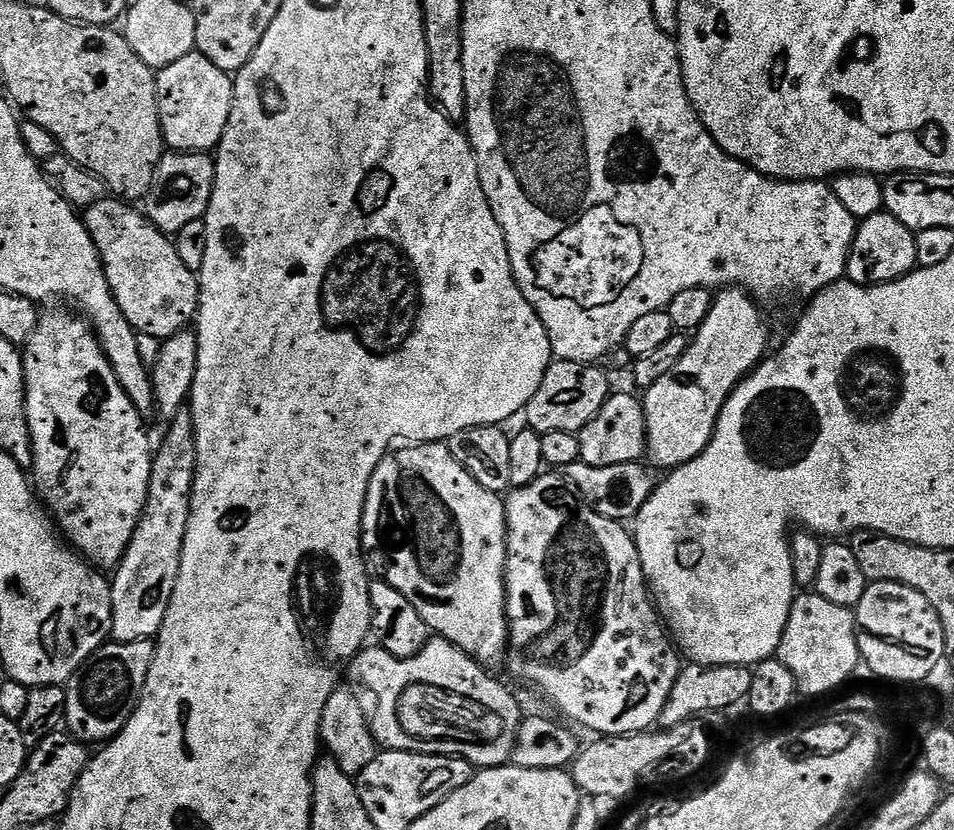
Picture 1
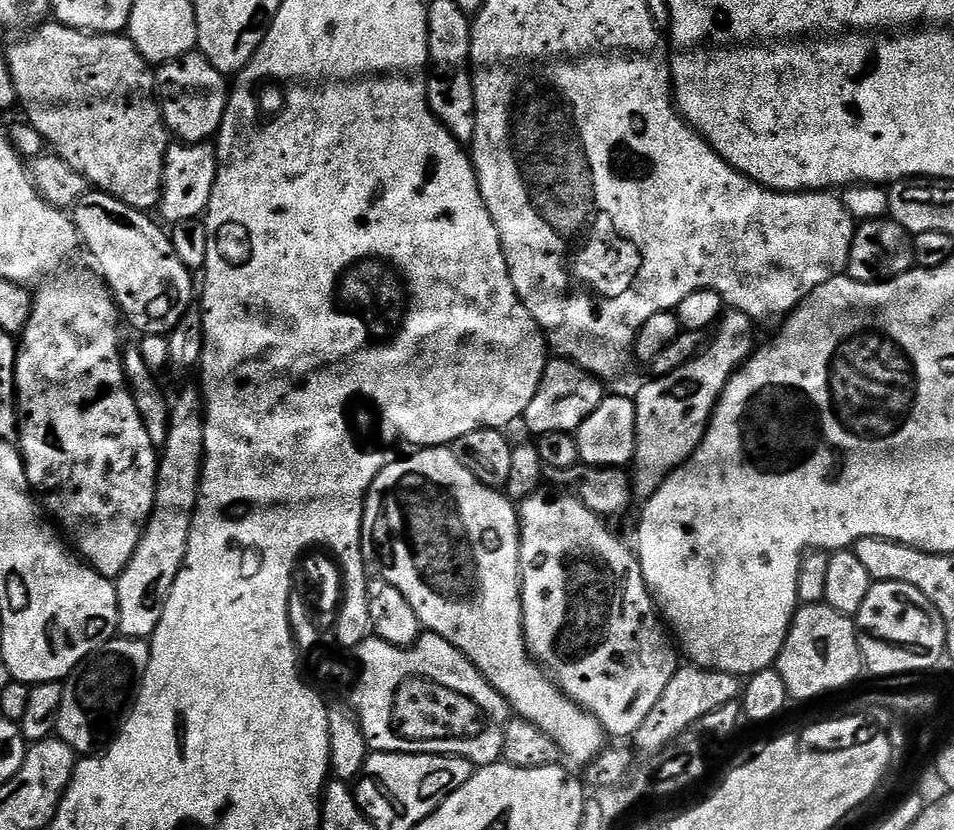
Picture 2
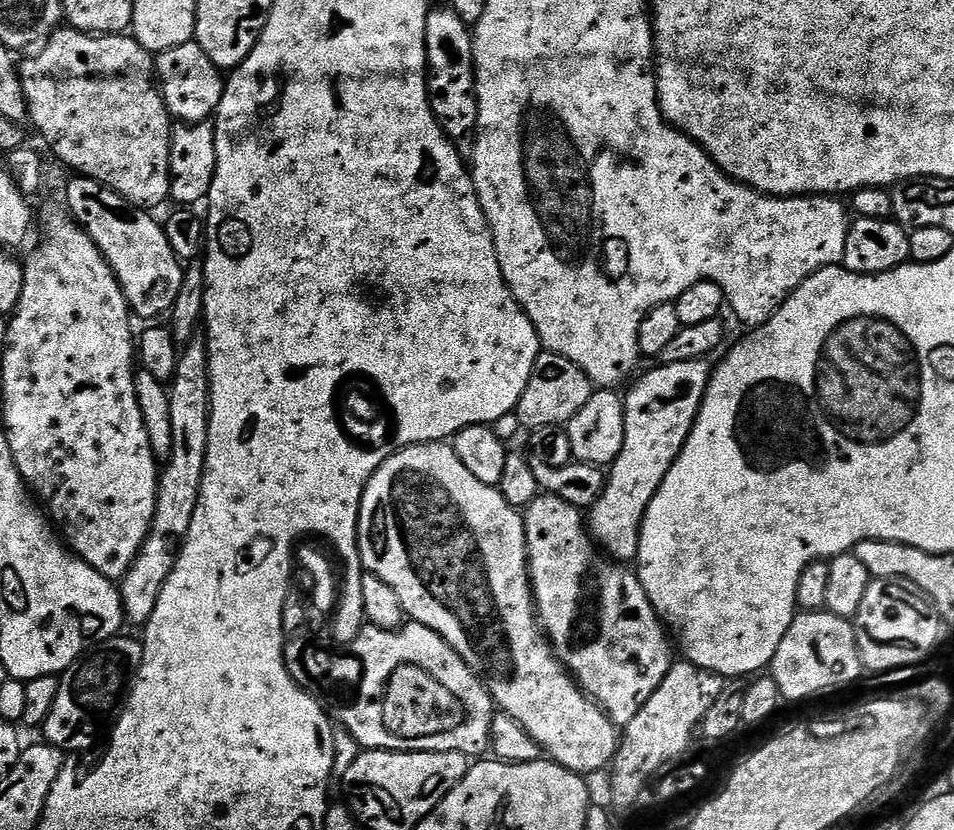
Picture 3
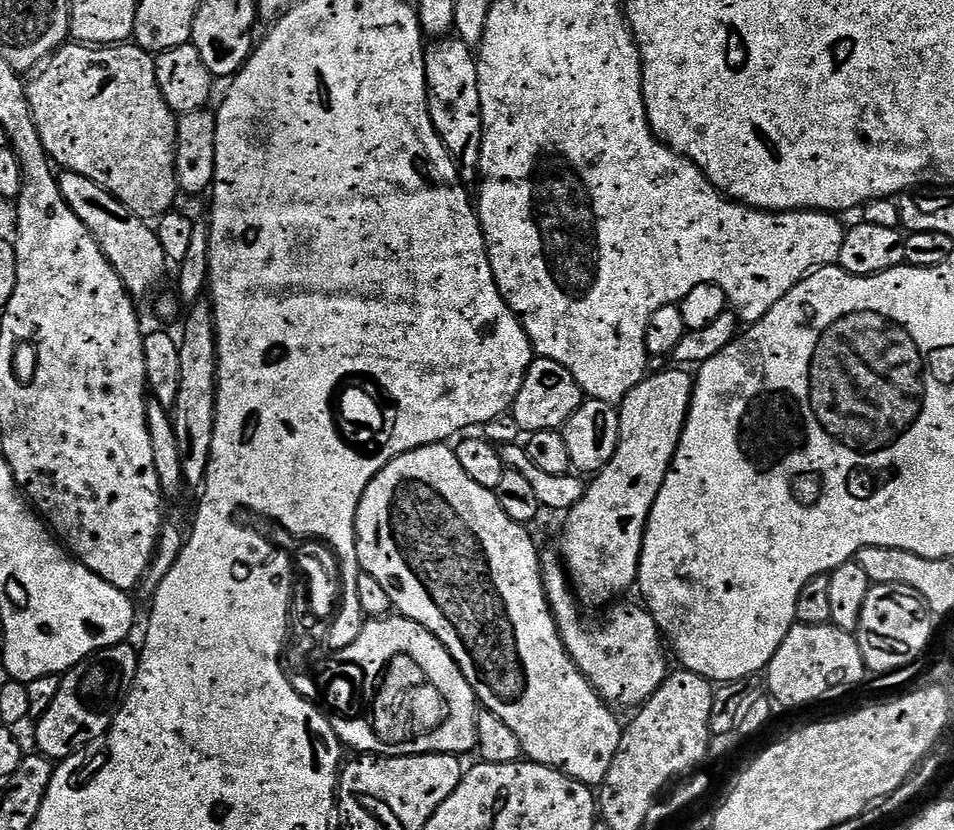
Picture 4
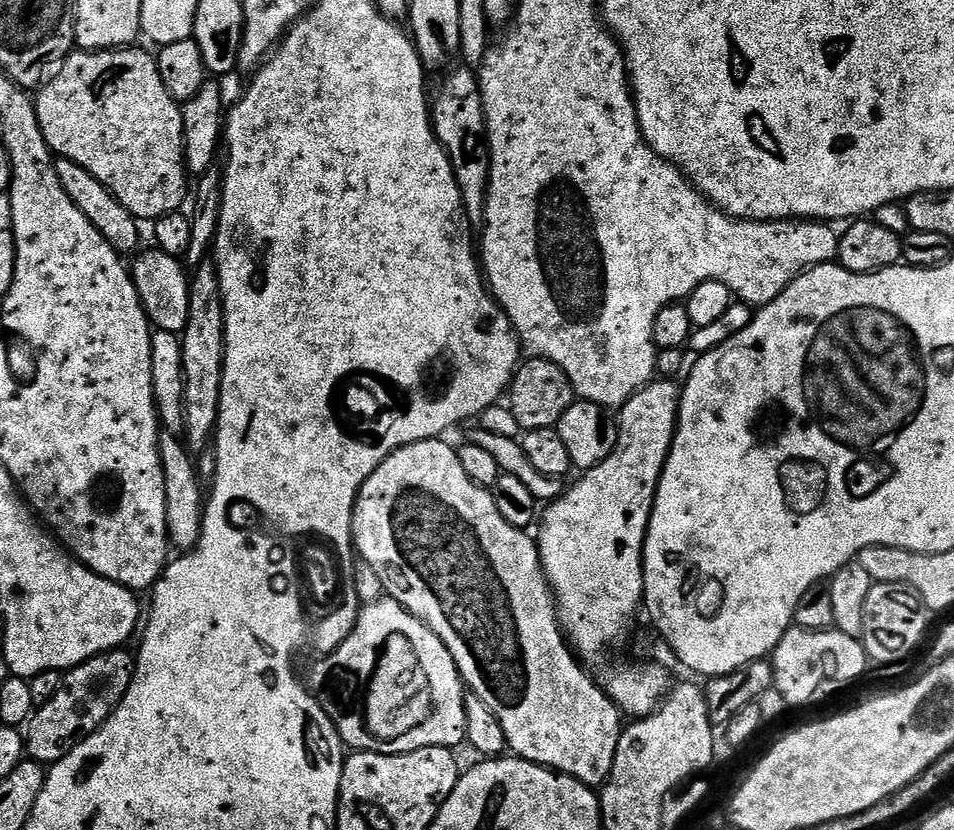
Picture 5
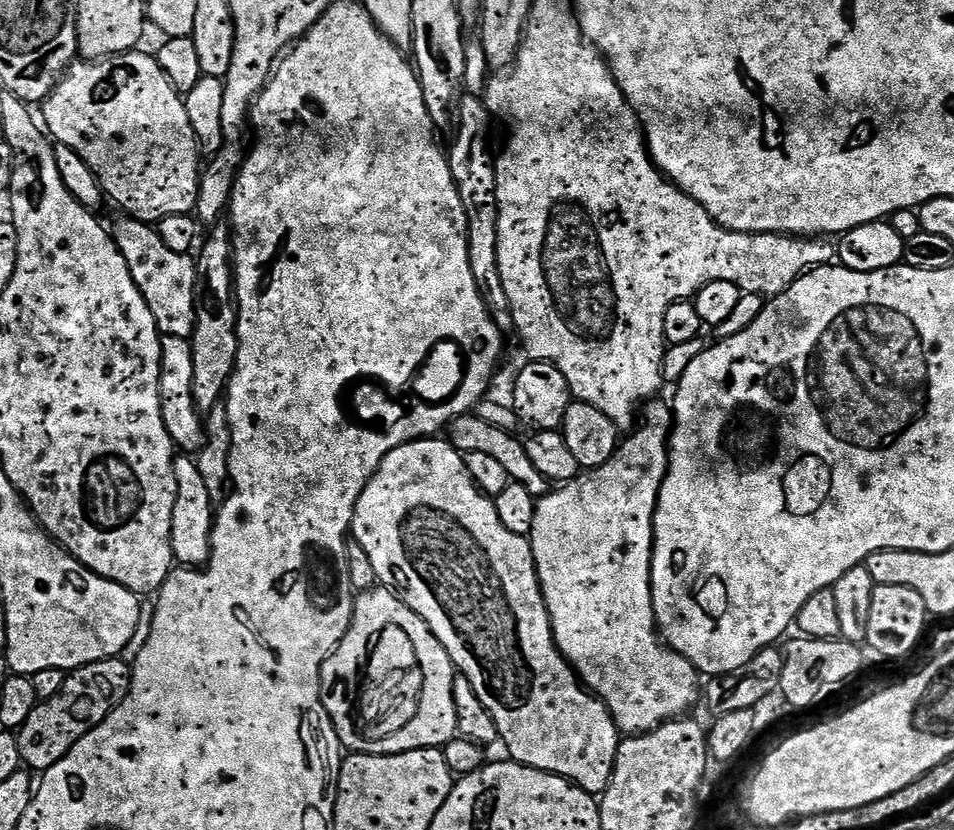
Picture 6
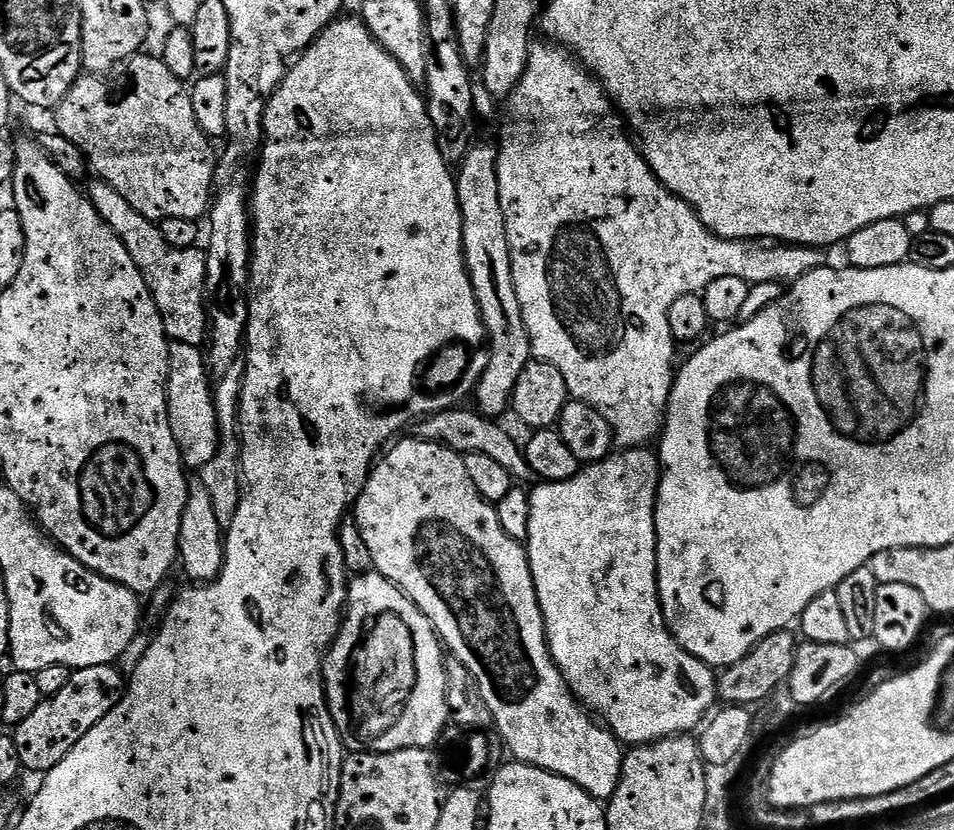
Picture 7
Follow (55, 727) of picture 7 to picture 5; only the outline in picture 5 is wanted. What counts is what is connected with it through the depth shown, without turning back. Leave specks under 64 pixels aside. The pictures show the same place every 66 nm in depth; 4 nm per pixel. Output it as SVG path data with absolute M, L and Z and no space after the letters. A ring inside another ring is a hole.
M128 650L92 656L86 663L64 672L64 684L58 694L54 694L50 702L39 705L26 725L26 752L31 759L45 766L57 764L112 717L113 710L122 702L132 681L134 656L131 651L124 651Z

